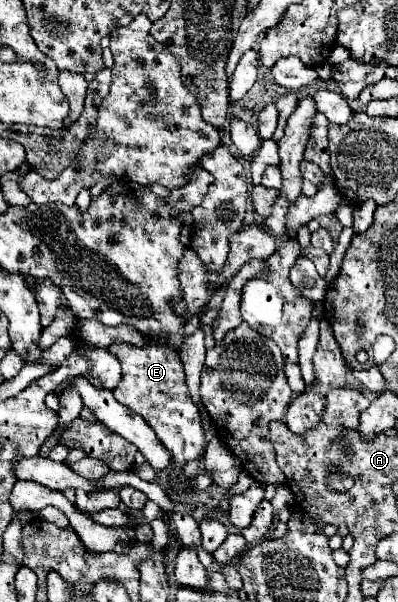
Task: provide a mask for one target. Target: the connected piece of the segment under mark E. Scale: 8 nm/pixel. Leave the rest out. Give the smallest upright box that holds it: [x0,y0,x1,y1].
[106,342,206,494]

